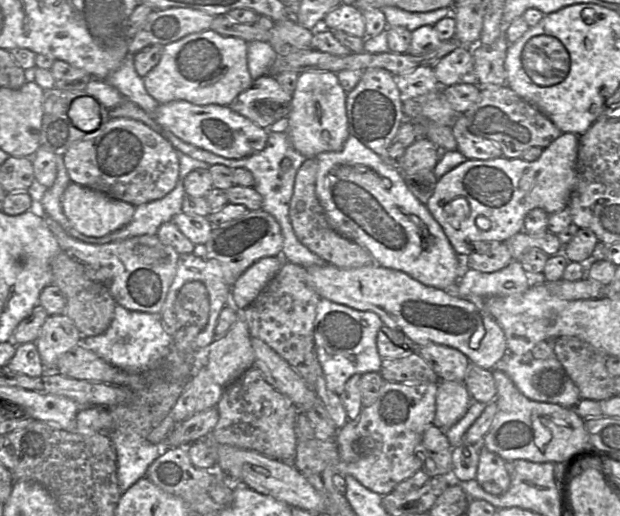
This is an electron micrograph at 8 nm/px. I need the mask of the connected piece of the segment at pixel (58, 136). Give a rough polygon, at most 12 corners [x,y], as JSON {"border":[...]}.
{"border":[[85,90],[43,94],[41,146],[63,156],[86,132],[68,117]]}

